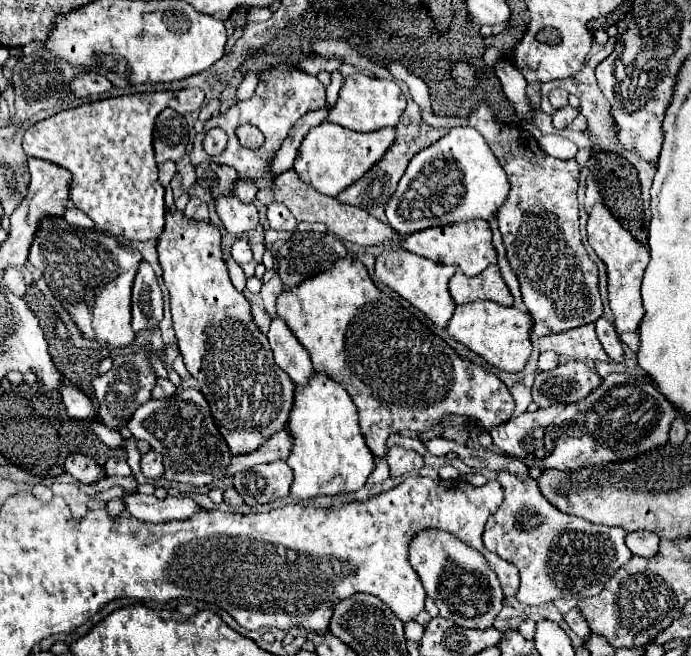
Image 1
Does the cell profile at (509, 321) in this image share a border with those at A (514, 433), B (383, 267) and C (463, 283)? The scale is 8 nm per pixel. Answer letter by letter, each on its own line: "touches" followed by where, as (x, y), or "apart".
A: apart
B: touches (451, 316)
C: touches (485, 300)

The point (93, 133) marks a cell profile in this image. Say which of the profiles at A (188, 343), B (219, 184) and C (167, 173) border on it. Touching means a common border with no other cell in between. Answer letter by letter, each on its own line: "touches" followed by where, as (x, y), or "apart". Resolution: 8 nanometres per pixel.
A: touches (164, 214)
B: apart
C: touches (159, 180)

